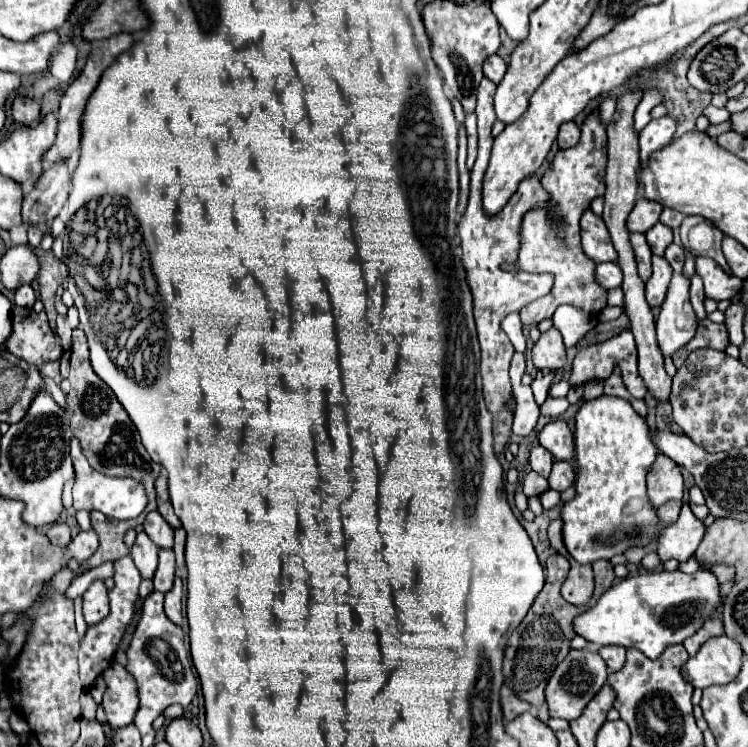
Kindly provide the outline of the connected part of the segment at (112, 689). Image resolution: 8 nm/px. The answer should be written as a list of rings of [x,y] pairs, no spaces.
[[[112,662],[108,670],[104,670],[104,678],[106,678],[106,692],[102,708],[108,724],[112,724],[112,728],[132,724],[138,708],[136,682],[118,662]]]

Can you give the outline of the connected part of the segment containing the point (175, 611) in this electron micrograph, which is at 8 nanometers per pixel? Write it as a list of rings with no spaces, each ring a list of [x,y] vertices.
[[[178,576],[174,578],[172,590],[166,592],[164,610],[166,610],[166,616],[168,616],[174,624],[182,624],[182,580],[180,580]]]

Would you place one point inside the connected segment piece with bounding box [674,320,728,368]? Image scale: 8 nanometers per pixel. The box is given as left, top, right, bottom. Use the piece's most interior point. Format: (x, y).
(709, 335)

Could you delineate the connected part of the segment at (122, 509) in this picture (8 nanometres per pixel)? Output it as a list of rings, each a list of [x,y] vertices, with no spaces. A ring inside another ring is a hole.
[[[72,438],[70,454],[72,454],[72,462],[76,472],[74,482],[74,508],[76,508],[76,512],[92,506],[90,510],[100,510],[102,514],[106,514],[110,518],[126,520],[126,518],[136,518],[146,508],[148,500],[146,500],[146,492],[142,482],[134,482],[132,478],[112,478],[110,480],[108,476],[90,468],[76,438]],[[110,484],[118,484],[118,486],[110,486]],[[90,486],[94,486],[94,488],[90,488]]]

